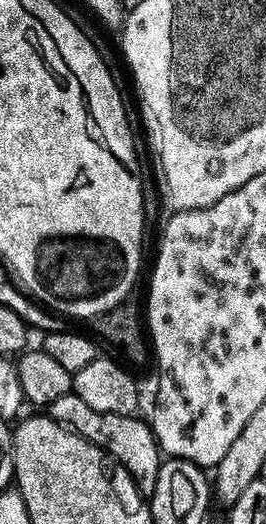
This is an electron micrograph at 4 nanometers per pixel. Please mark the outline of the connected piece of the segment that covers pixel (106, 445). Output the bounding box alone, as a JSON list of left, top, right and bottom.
[48,392,164,496]

